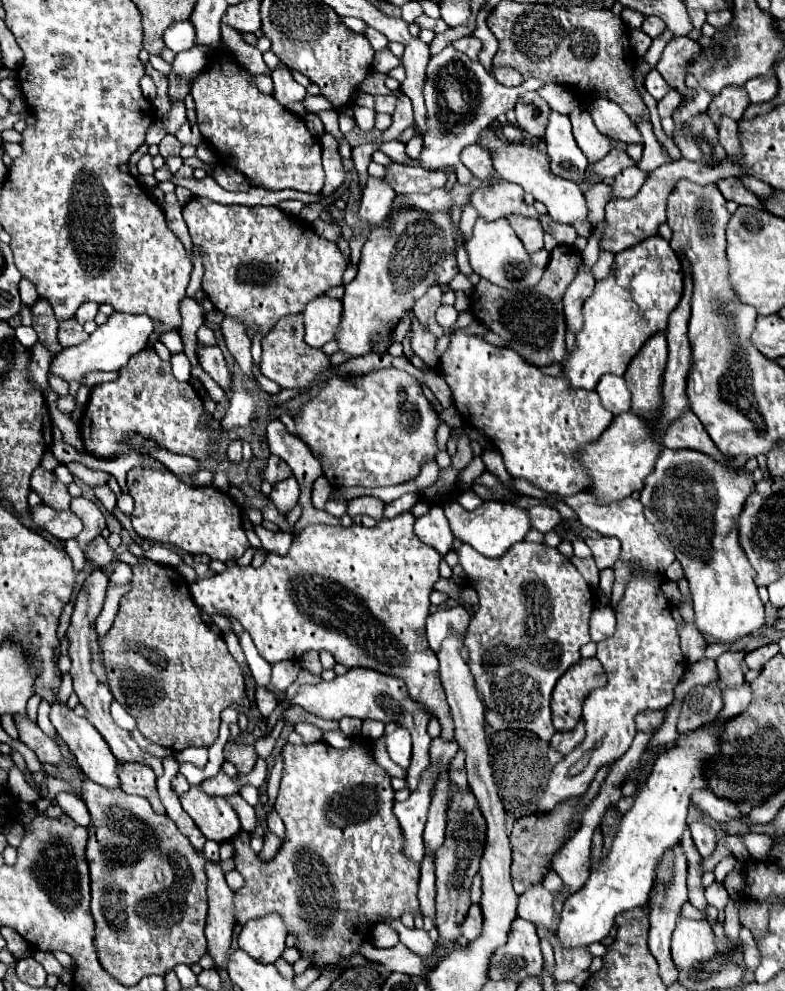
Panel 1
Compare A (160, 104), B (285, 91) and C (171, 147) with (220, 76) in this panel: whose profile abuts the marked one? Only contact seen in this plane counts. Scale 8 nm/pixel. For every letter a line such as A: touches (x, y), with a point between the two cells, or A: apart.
A: apart
B: touches (278, 102)
C: apart

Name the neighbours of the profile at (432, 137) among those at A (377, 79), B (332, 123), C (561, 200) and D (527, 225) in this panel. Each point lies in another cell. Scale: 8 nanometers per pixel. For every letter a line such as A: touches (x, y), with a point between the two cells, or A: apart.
A: apart
B: apart
C: touches (481, 133)
D: apart

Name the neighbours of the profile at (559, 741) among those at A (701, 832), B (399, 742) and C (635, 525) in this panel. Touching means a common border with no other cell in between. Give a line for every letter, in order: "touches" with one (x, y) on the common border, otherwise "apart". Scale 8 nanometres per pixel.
A: apart
B: apart
C: touches (582, 740)

